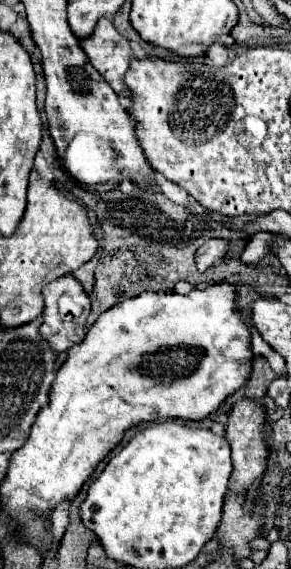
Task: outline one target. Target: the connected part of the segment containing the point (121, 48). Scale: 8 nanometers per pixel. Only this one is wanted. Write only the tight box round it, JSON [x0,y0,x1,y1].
[81,17,135,99]

